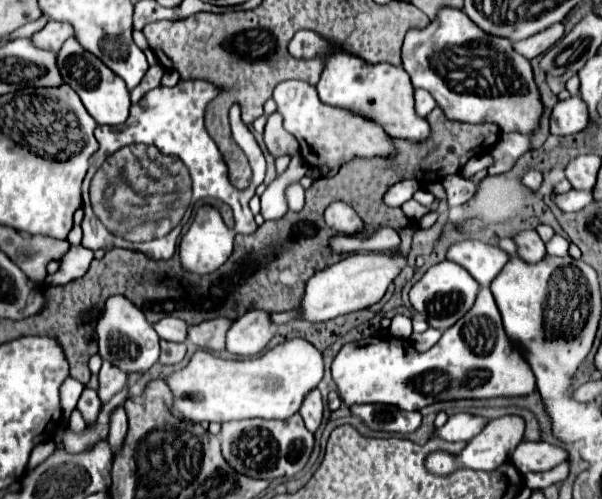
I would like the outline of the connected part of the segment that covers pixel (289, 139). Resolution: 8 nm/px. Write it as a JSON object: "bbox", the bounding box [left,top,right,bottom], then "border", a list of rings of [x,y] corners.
{"bbox":[264,113,300,157],"border":[[[272,113],[268,117],[266,129],[264,129],[264,143],[274,157],[280,157],[280,155],[292,155],[294,157],[294,155],[298,155],[298,149],[300,149],[296,139],[282,127],[282,115],[280,113]]]}

